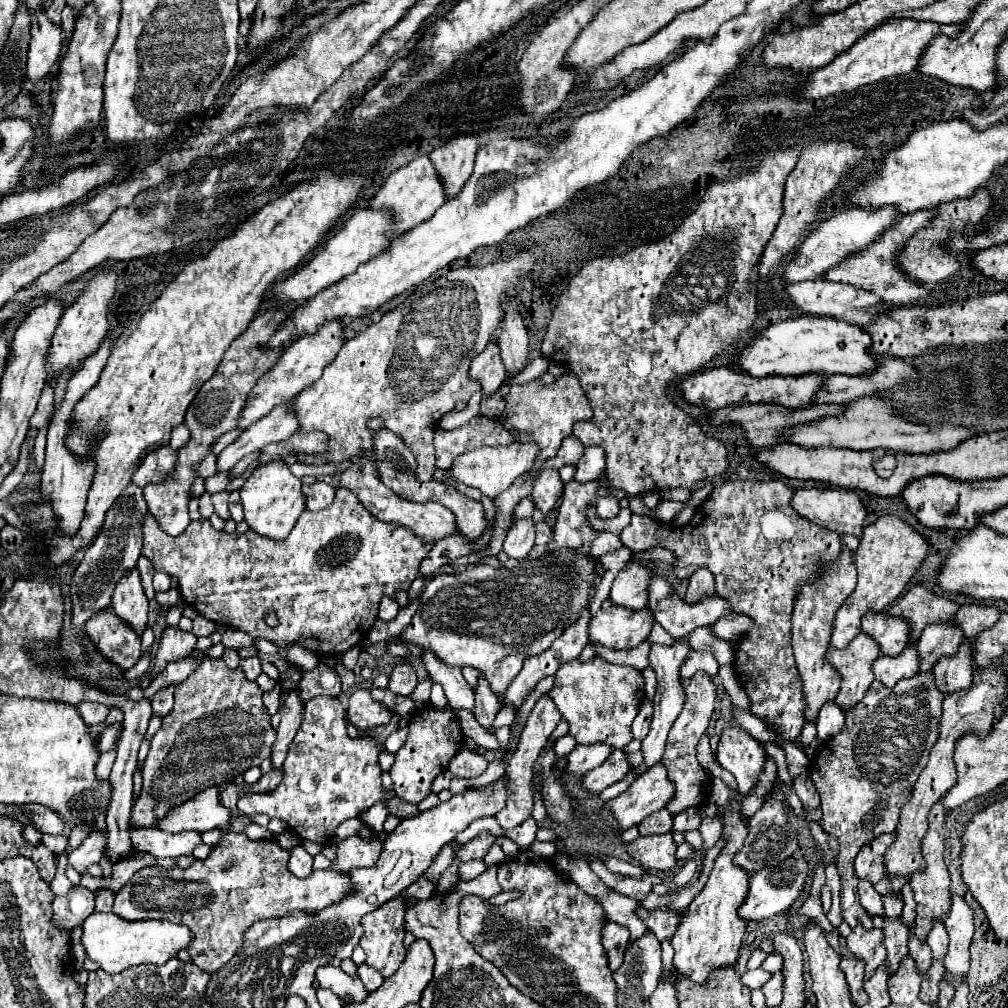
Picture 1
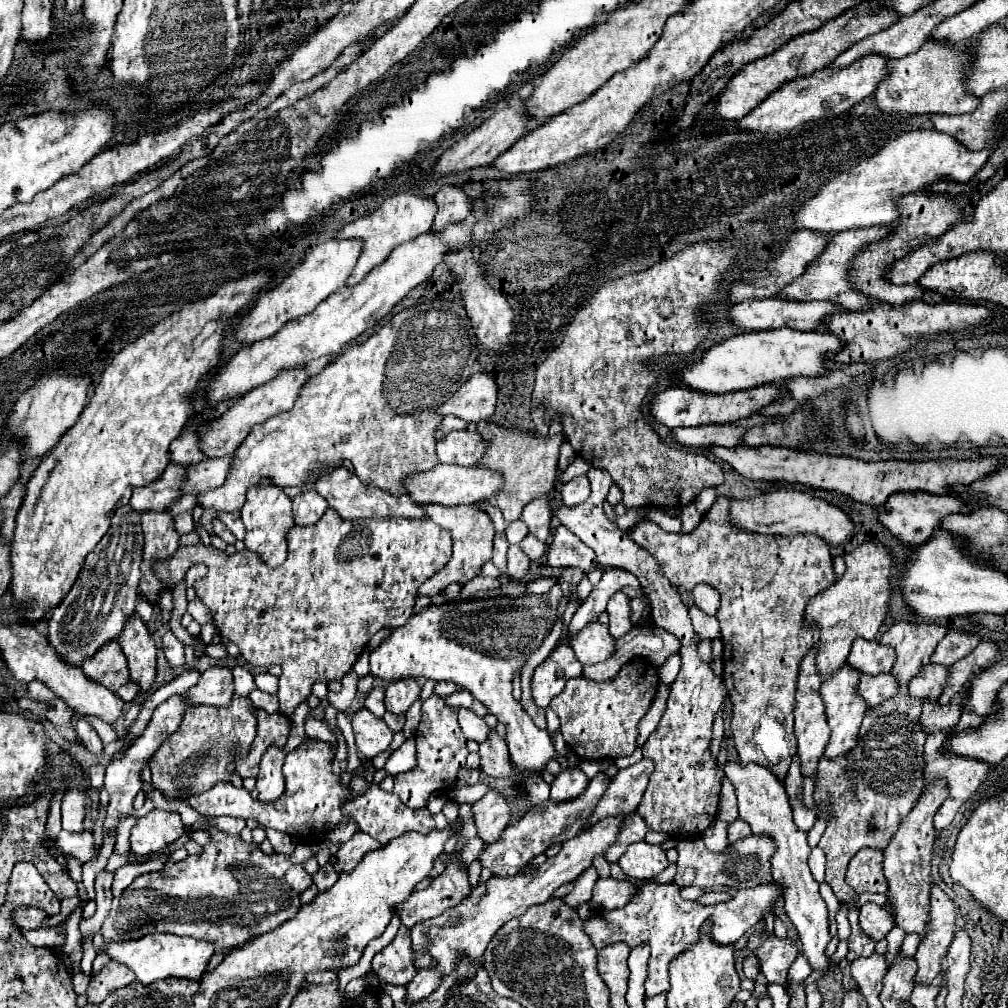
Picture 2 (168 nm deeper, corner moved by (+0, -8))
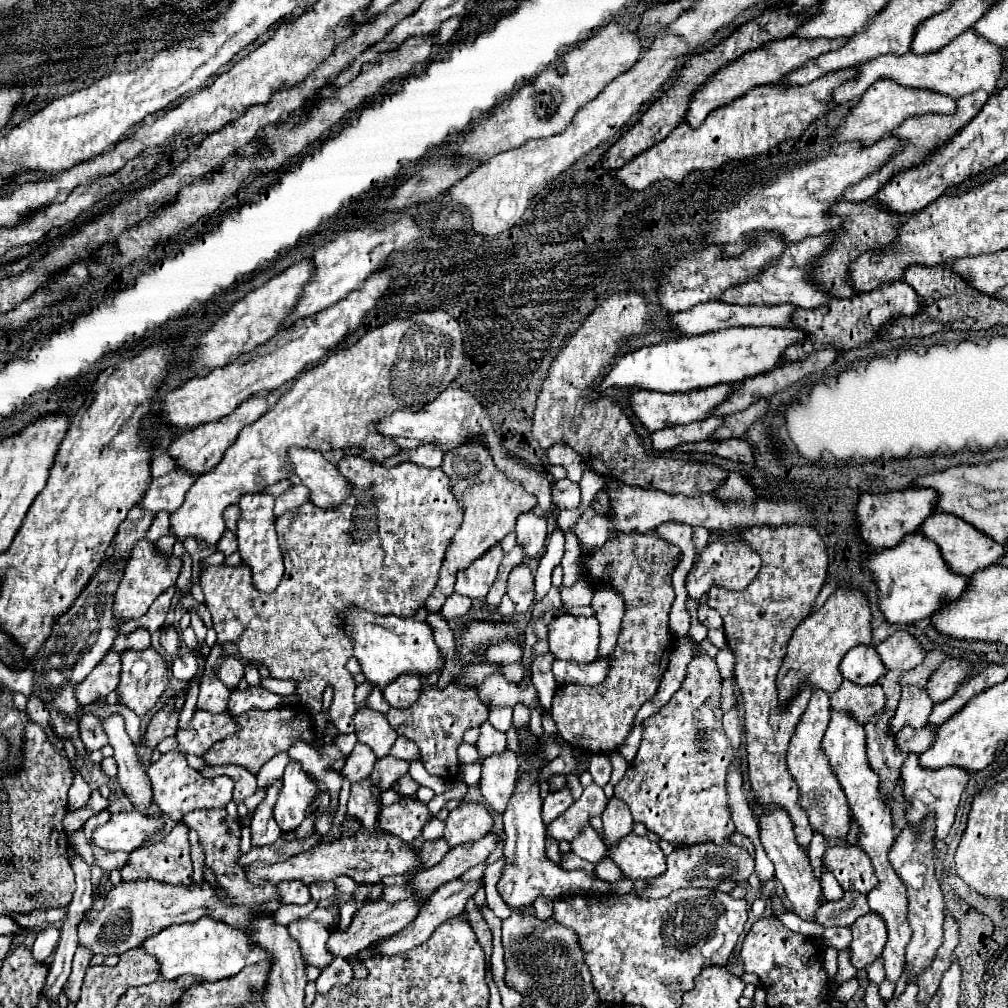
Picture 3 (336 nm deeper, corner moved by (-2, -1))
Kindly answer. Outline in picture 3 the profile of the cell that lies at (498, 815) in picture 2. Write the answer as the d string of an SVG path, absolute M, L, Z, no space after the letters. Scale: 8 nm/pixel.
M459 803L447 817L447 827L443 839L455 847L459 843L467 841L477 841L483 839L491 827L493 827L493 817L487 809L485 803Z

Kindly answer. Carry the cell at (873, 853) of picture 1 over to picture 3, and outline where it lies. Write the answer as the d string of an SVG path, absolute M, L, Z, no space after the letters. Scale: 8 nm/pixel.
M833 847L823 855L827 869L845 891L869 893L877 885L873 865L861 847Z

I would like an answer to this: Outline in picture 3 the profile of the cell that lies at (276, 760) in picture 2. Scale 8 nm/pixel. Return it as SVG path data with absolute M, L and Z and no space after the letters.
M275 779L265 791L265 799L257 805L251 821L253 845L269 845L281 837L281 829L273 817L273 805L277 803L281 789L283 789L283 779Z

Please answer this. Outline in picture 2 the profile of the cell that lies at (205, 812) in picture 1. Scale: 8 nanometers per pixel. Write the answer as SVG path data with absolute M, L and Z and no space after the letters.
M153 810L145 818L139 818L131 830L129 846L133 854L155 854L165 844L177 840L183 834L181 816L167 810Z

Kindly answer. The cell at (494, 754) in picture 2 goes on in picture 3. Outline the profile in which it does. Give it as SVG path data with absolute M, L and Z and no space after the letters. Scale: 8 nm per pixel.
M503 749L501 753L493 753L485 757L481 763L481 793L487 805L503 813L507 805L507 797L511 797L511 789L515 787L515 777L519 773L519 757L511 749Z

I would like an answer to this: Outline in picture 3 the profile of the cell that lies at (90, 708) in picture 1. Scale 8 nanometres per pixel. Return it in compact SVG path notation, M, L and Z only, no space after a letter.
M91 713L83 715L79 721L79 735L83 739L83 743L87 745L87 749L95 751L107 745L107 735L103 733L103 727L99 725L99 719Z

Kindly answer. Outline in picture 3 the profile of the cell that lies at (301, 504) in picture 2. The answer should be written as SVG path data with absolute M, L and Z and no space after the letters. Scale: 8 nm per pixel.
M295 485L291 491L287 491L281 497L277 497L275 515L283 515L287 511L299 509L305 503L309 503L309 489L305 485Z

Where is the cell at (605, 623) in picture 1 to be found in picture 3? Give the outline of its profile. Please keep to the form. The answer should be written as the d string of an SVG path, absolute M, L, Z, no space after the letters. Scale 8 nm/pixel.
M563 613L549 623L547 639L555 659L591 663L599 653L599 621Z

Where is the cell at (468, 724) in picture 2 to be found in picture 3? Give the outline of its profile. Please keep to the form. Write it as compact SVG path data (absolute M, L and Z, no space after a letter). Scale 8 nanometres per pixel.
M483 721L479 725L479 729L481 729L481 735L479 735L479 741L477 741L477 749L481 753L479 759L489 757L491 753L495 753L499 749L505 749L507 741L505 741L505 733L503 731L497 731L489 721Z

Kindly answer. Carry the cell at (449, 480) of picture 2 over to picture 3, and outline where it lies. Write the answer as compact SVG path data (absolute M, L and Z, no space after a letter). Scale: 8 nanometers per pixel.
M343 457L339 463L337 463L339 471L351 479L353 483L353 493L351 497L339 505L339 509L323 509L323 507L317 507L313 503L307 503L303 505L303 509L295 509L295 513L283 513L281 517L277 517L277 537L279 537L279 545L281 545L281 551L285 555L285 575L279 583L279 589L275 589L273 593L261 593L259 589L255 589L253 581L251 581L251 567L247 565L237 565L233 569L207 569L203 575L201 575L201 589L205 593L205 603L207 603L207 609L211 611L211 617L213 617L213 629L217 631L217 643L211 647L211 653L207 655L205 659L205 669L215 669L215 663L225 655L223 651L223 645L225 643L237 643L239 647L239 653L241 657L251 657L253 661L269 667L271 671L271 677L275 679L295 679L299 681L299 689L297 689L297 695L301 699L301 703L317 713L321 711L321 695L323 695L323 689L327 685L331 685L335 689L335 695L333 695L333 715L331 715L331 721L335 723L335 727L341 731L341 733L353 733L353 715L357 711L355 707L355 679L353 675L345 669L347 661L353 657L353 639L351 635L347 633L345 629L345 621L343 621L343 613L347 613L351 607L355 609L363 609L363 611L369 611L373 615L397 615L397 617L409 617L409 615L415 615L427 601L427 597L431 595L433 587L437 585L437 577L439 577L439 569L443 565L443 557L447 553L447 547L451 545L451 537L457 533L461 521L463 521L463 507L459 505L457 497L453 495L451 491L451 481L449 477L443 473L441 467L423 467L423 465L417 465L417 463L411 463L411 461L405 461L405 463L399 463L395 467L383 467L379 463L373 463L373 461L367 461L363 457Z

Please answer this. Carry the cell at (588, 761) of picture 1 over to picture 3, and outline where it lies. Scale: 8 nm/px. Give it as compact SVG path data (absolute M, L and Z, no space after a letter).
M563 785L561 789L551 791L545 801L543 801L543 811L541 817L545 821L545 825L549 825L555 817L559 817L563 811L567 811L573 805L573 791L569 785Z

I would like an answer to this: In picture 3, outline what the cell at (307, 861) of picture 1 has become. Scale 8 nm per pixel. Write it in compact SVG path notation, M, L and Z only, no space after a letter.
M299 879L279 883L279 893L283 903L307 903L311 899L309 887Z

